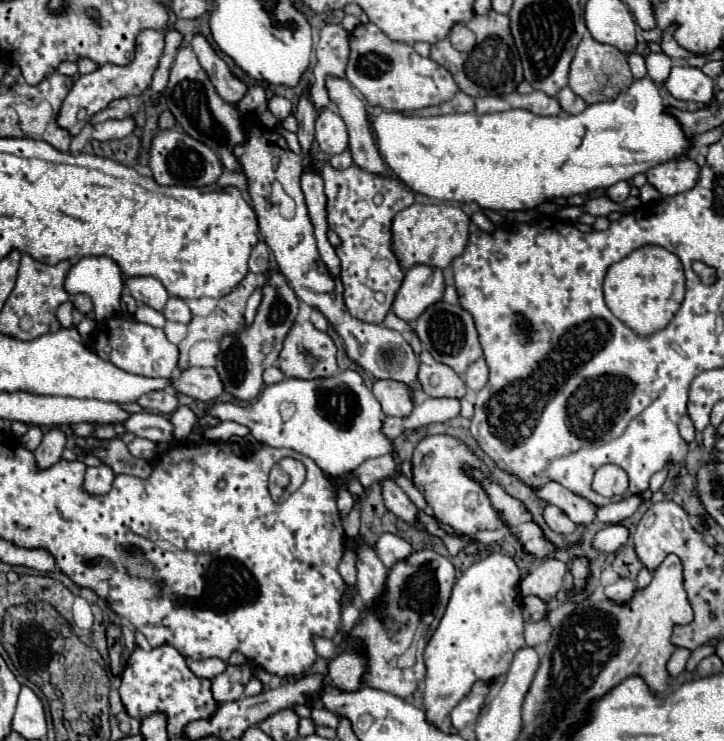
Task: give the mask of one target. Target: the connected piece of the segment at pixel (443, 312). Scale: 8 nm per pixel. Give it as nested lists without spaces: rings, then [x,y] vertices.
[[[436,302],[424,310],[424,314],[416,320],[416,334],[422,342],[422,348],[428,350],[438,362],[448,364],[460,376],[466,368],[482,356],[482,346],[478,340],[478,332],[474,326],[474,318],[462,306],[454,306],[448,302]]]

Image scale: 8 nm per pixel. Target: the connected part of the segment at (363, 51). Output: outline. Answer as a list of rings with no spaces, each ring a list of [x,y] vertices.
[[[372,22],[360,24],[350,34],[350,60],[346,68],[348,80],[362,92],[370,106],[382,110],[416,112],[430,106],[440,106],[454,98],[458,86],[450,72],[438,62],[420,56],[410,44],[390,40]]]

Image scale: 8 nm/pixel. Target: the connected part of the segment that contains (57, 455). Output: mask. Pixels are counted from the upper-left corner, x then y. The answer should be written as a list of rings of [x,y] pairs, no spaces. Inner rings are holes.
[[[56,428],[50,430],[50,432],[46,432],[44,438],[42,438],[42,444],[34,452],[38,468],[50,468],[50,466],[54,466],[62,458],[64,444],[66,444],[64,432],[60,432]]]

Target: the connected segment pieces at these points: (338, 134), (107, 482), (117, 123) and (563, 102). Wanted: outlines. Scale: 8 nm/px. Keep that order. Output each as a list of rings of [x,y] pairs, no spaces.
[[[322,110],[316,118],[316,142],[326,156],[336,156],[348,150],[348,130],[344,120],[334,110]]]
[[[100,464],[96,468],[88,468],[86,470],[86,476],[84,476],[84,490],[92,496],[100,496],[100,494],[106,494],[110,492],[112,488],[112,482],[114,482],[114,472]]]
[[[106,120],[102,124],[94,124],[92,126],[92,138],[100,140],[100,142],[108,142],[108,140],[120,140],[126,138],[128,134],[134,132],[134,120]]]
[[[568,86],[558,92],[558,102],[566,114],[578,114],[586,108],[586,102],[580,96],[576,96]]]

